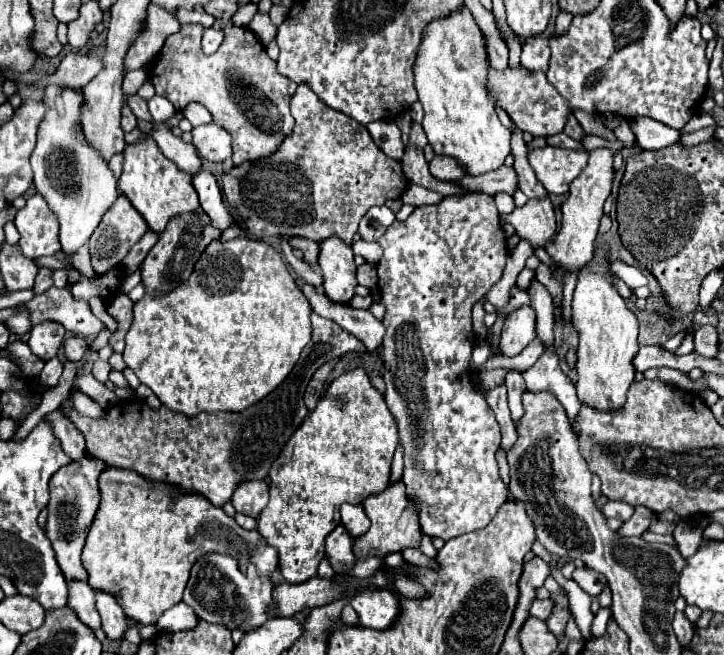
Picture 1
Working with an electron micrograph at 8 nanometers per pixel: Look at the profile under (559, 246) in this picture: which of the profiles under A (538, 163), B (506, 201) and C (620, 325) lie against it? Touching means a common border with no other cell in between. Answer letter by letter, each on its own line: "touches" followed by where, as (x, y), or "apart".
A: touches (579, 174)
B: apart
C: touches (591, 256)

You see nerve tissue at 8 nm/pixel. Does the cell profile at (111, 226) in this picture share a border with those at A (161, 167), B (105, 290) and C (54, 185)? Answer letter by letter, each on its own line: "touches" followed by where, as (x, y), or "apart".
A: touches (136, 209)
B: touches (109, 267)
C: touches (102, 217)

